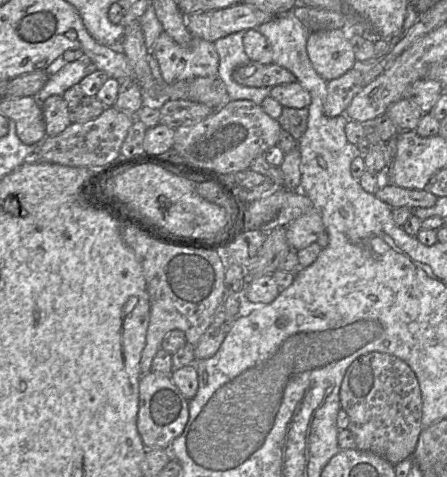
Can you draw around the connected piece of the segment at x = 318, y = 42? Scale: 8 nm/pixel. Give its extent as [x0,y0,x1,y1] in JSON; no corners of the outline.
[306,29,356,81]

